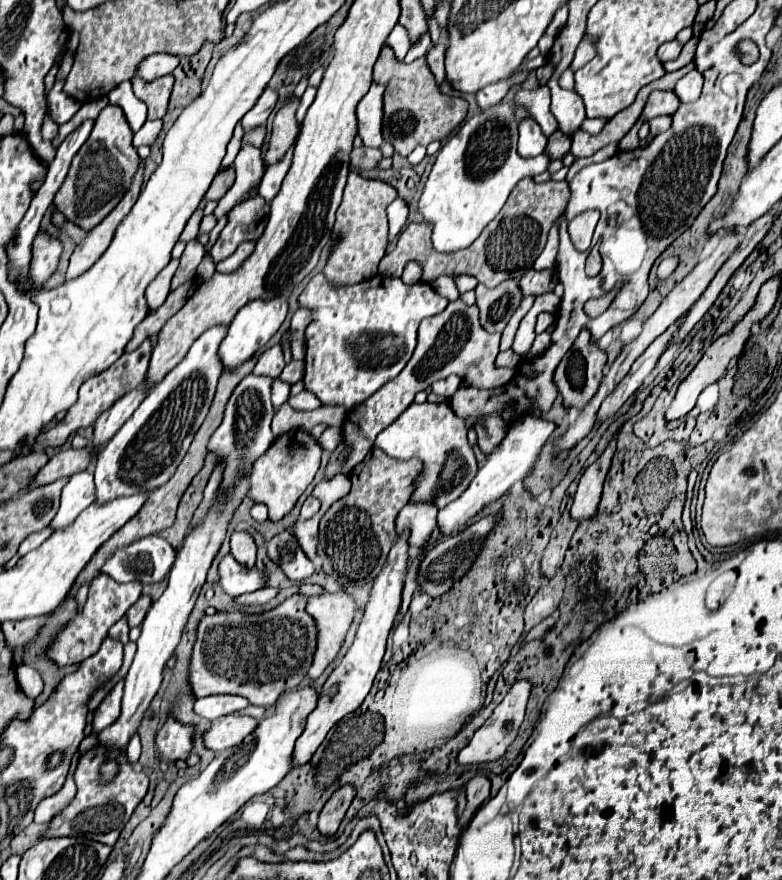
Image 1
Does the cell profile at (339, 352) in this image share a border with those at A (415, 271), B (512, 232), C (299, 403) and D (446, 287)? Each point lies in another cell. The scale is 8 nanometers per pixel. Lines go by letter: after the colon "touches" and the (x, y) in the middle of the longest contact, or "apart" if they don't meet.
A: touches (409, 283)
B: touches (388, 276)
C: touches (314, 394)
D: touches (439, 293)

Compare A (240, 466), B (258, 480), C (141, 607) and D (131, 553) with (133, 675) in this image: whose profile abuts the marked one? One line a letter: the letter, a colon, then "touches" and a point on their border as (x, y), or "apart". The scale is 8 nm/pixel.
A: touches (236, 484)
B: touches (248, 485)
C: touches (146, 613)
D: touches (175, 560)

